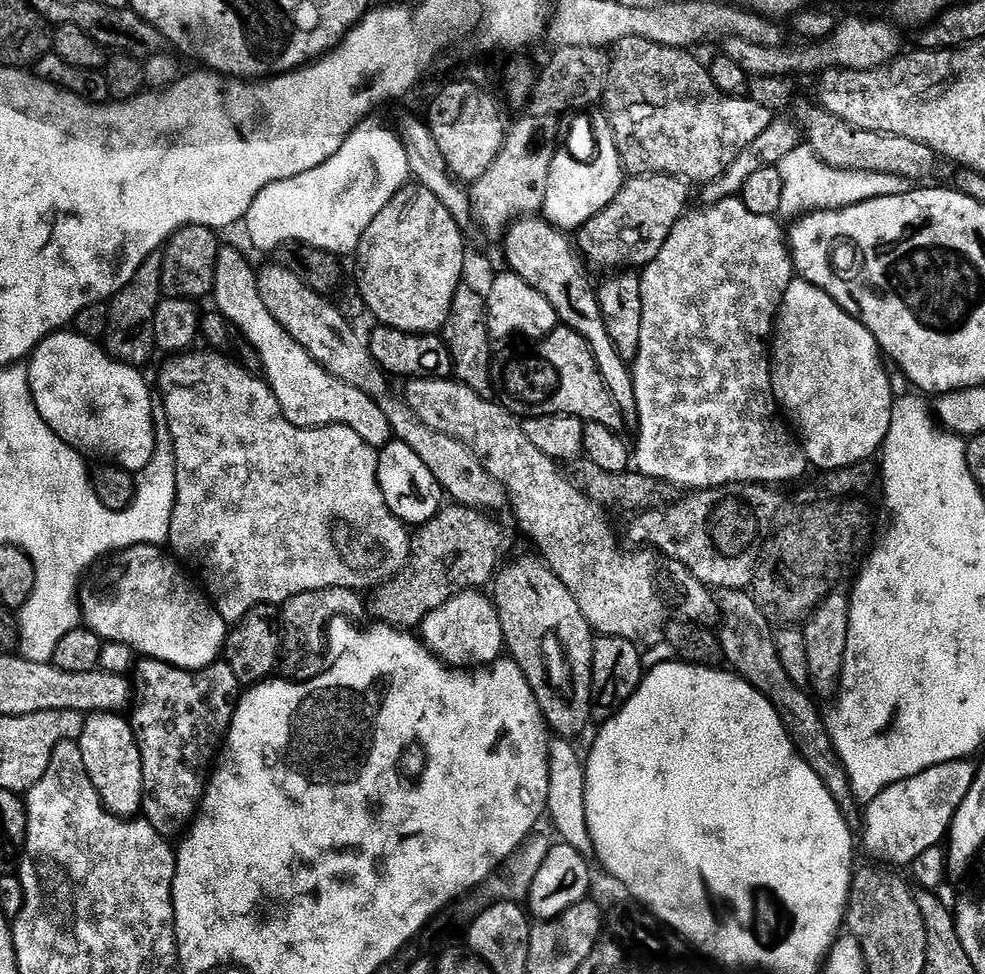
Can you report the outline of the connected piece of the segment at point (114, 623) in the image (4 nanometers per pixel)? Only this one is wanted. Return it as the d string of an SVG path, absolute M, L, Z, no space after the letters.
M136 544L132 548L121 548L103 562L97 563L94 568L96 581L85 588L83 585L78 592L82 620L105 642L129 646L140 644L141 657L161 660L176 668L187 668L189 672L199 672L221 659L224 640L230 628L213 608L211 599L191 579L188 581L184 577L185 569L164 551L163 547L154 544Z

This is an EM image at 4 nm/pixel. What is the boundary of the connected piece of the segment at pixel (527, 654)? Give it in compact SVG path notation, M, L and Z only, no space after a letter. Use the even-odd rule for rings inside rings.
M535 559L516 560L513 564L506 565L504 569L501 567L491 581L490 595L498 610L498 618L502 622L502 634L504 635L504 646L507 655L515 660L516 665L522 670L522 674L526 674L526 678L530 682L530 690L534 690L534 698L542 710L544 720L548 723L549 729L561 737L572 738L575 737L575 732L583 730L584 723L589 723L592 714L592 642L594 633L591 626L586 622L582 610L578 610L578 602L574 602L574 594L570 594L570 590L566 590L566 586L560 581L560 577L552 573L551 568L544 563L543 559Z

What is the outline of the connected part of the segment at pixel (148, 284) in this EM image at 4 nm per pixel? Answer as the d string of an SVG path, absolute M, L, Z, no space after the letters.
M159 251L151 252L138 266L134 278L130 278L128 285L115 296L111 297L108 308L108 344L106 351L114 360L121 361L133 366L144 366L148 360L148 355L154 352L153 345L145 337L149 335L156 307L162 299L162 289L160 287L160 275L164 273L164 257Z

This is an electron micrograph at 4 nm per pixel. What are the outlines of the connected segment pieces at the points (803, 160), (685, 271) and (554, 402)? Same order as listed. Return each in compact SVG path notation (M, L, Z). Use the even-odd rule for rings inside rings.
M801 146L790 150L778 165L782 174L782 206L780 216L801 218L812 212L836 212L851 204L861 204L863 200L873 200L879 196L893 196L909 191L909 181L901 176L874 172L851 172L835 168L816 156L811 146Z
M739 198L719 200L716 204L700 206L697 212L692 211L685 211L674 226L674 230L670 230L670 238L666 238L662 250L658 250L658 254L647 264L640 276L642 338L638 338L638 354L631 365L636 399L635 423L640 424L640 437L636 440L636 448L634 444L635 471L673 486L681 484L682 487L688 488L686 490L723 488L737 484L777 486L776 484L784 484L787 480L796 480L804 471L809 471L810 465L799 439L793 435L789 425L782 419L782 412L772 389L770 359L770 341L774 335L776 314L780 311L780 303L794 279L792 254L785 229L784 232L780 229L779 219L750 214L750 210L746 210L746 206Z
M557 326L549 336L538 342L540 356L536 352L524 352L521 356L512 356L508 360L508 368L514 375L504 380L504 368L493 363L490 368L490 380L494 385L500 384L494 393L495 399L511 416L517 418L538 418L539 416L573 416L590 424L601 424L610 430L623 433L626 421L620 408L610 398L610 390L606 390L606 382L602 382L602 374L594 362L594 354L587 342L572 328Z

